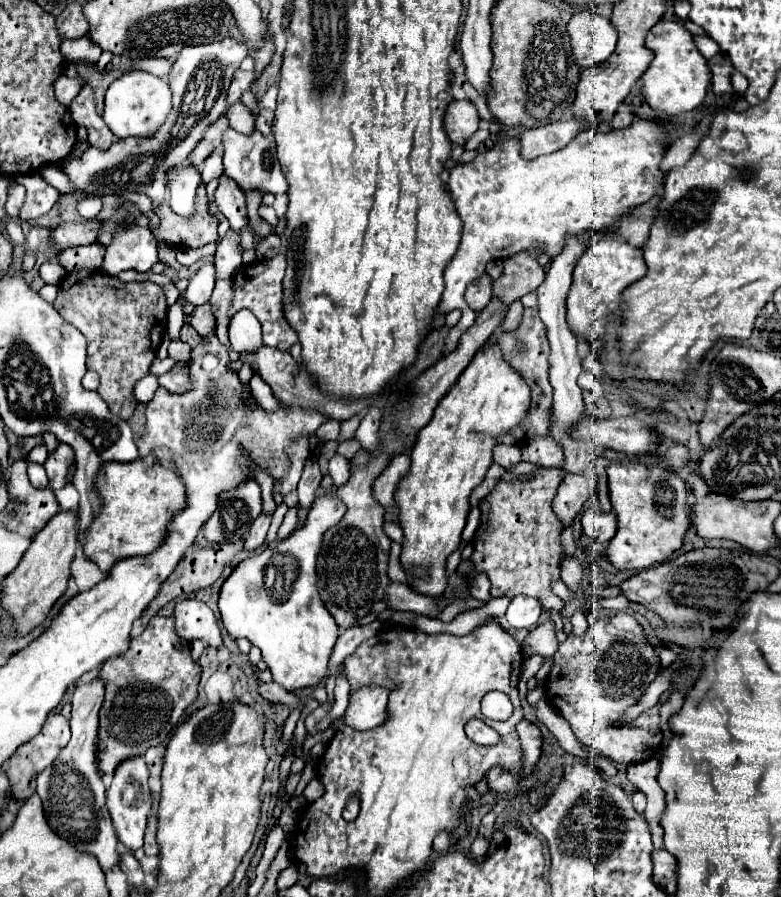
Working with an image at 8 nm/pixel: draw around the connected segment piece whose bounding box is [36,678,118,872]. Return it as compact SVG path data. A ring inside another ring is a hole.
M92 678L90 682L76 684L72 696L72 738L66 748L56 758L54 766L44 768L38 774L38 796L44 802L46 820L60 834L64 834L78 850L88 852L98 858L102 870L110 870L118 864L118 840L112 828L110 814L106 810L104 784L96 770L96 750L98 750L98 712L104 702L104 682Z

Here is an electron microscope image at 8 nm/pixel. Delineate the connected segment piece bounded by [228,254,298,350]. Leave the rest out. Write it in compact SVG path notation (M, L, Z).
M276 254L270 260L256 260L252 264L244 264L234 274L234 286L232 286L234 294L232 294L230 310L228 310L228 320L242 308L254 312L262 324L264 346L276 346L278 350L288 350L292 344L298 342L298 334L294 332L294 328L284 318L284 306L282 306L284 270L286 270L286 256L284 254Z

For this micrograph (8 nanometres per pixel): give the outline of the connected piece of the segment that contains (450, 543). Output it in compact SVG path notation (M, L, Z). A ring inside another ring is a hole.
M490 346L480 350L470 366L464 370L464 374L458 378L454 388L440 400L440 404L434 410L432 420L418 432L414 450L410 454L410 470L406 476L398 482L394 500L398 504L398 518L400 518L400 528L404 532L402 540L402 554L400 554L400 564L402 570L408 576L410 588L414 588L418 594L438 598L444 588L446 588L446 560L448 556L460 546L462 530L466 526L466 516L468 516L468 498L470 492L484 480L486 470L492 464L492 448L496 444L496 436L506 434L512 426L524 420L526 410L530 406L530 392L526 382L510 370L510 364L504 362L502 354L498 354L498 346ZM420 566L428 572L428 578L416 578L412 574L412 568Z

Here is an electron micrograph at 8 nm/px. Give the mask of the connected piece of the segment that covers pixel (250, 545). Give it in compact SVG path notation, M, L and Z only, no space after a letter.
M258 516L254 520L254 524L250 526L250 532L248 532L248 538L244 540L244 550L256 550L264 544L264 538L268 534L268 528L270 528L270 516Z

